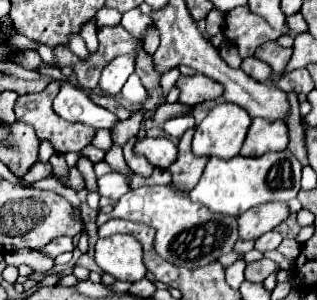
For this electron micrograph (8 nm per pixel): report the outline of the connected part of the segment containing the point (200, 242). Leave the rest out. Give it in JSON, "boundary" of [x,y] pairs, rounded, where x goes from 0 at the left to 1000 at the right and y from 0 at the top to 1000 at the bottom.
{"boundary":[[[454,617],[435,630],[410,630],[397,650],[372,663],[347,717],[492,757],[486,790],[492,850],[505,850],[530,877],[593,897],[644,890],[662,870],[681,870],[694,850],[719,843],[751,803],[744,723],[650,703],[650,690],[606,677],[574,637],[555,637],[543,617],[517,623]]]}

